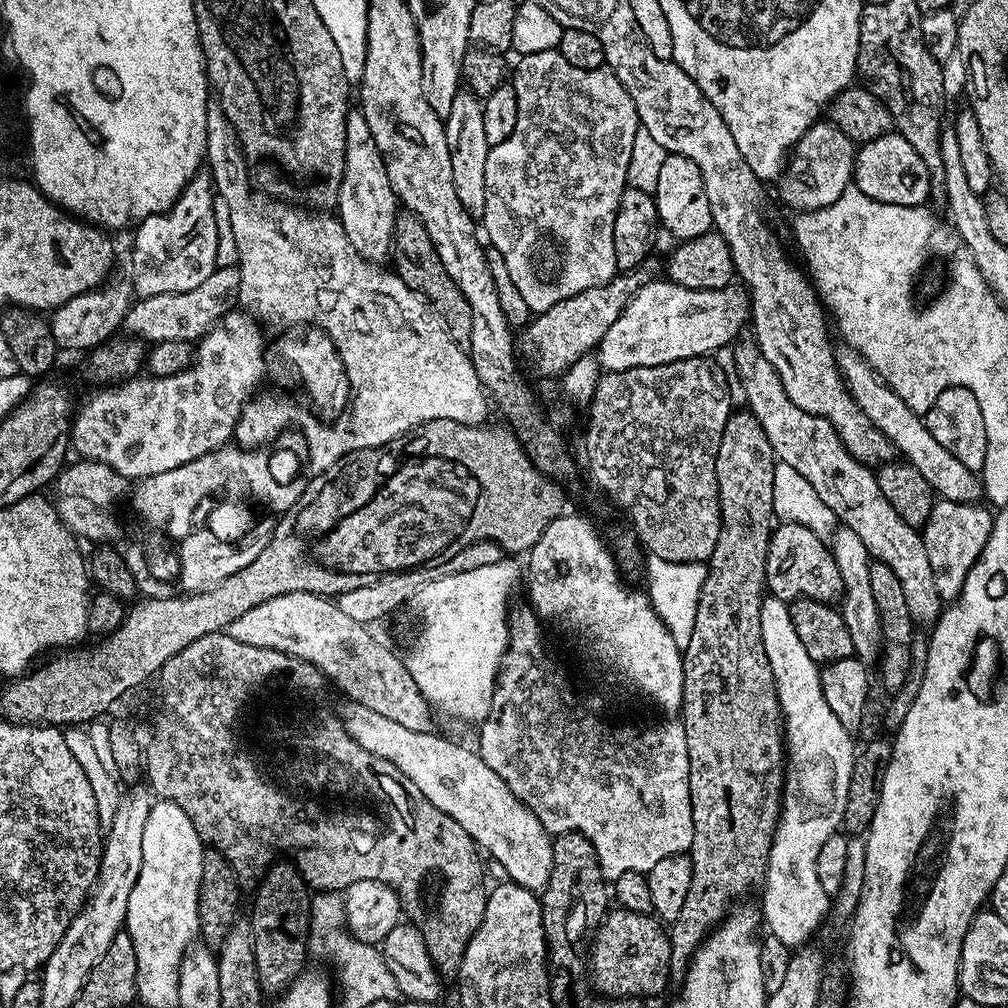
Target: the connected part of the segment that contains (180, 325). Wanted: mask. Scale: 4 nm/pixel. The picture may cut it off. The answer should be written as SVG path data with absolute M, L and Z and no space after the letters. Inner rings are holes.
M217 267L217 269L206 278L205 282L194 287L193 290L176 292L174 295L160 294L137 299L126 315L124 323L125 329L131 335L137 335L141 339L154 344L168 340L182 340L190 343L199 341L200 337L204 336L212 325L217 323L227 313L228 306L226 306L226 296L230 295L231 297L233 293L237 291L239 278L240 272L237 267Z

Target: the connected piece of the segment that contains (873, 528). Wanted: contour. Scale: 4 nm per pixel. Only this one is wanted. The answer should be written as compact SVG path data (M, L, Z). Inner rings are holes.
M752 342L742 344L735 350L734 362L742 392L748 402L747 409L754 414L759 425L762 426L763 433L766 434L767 441L772 447L772 455L779 463L794 466L794 470L798 470L798 474L802 474L802 478L806 478L806 482L810 482L810 486L814 486L818 498L822 498L822 502L826 502L826 506L830 506L830 510L834 510L837 521L843 527L854 530L854 534L858 534L858 538L862 538L862 546L866 546L869 557L873 561L890 566L890 570L894 570L894 575L902 586L902 594L906 594L906 606L910 610L913 621L917 625L931 626L935 624L940 618L942 601L934 586L934 570L930 570L930 560L926 558L924 537L917 529L902 522L902 518L898 518L898 514L894 511L894 506L890 506L890 502L886 502L886 497L882 495L882 489L878 487L875 471L867 464L860 464L850 455L843 442L838 438L834 426L820 428L820 432L816 432L816 436L784 436L784 396L780 396L780 392L776 392L776 396L772 396L774 366L766 361L757 345Z

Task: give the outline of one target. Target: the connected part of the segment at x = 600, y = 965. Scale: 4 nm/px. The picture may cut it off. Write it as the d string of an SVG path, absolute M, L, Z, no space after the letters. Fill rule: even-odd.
M617 907L603 917L595 940L596 949L590 952L590 972L596 975L595 987L605 997L651 998L658 995L670 981L670 942L665 925L659 919Z

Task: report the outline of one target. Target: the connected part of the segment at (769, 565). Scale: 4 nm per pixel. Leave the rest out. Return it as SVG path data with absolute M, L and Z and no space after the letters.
M780 522L772 529L768 538L768 553L766 554L766 574L764 582L767 591L785 602L794 600L822 600L836 602L841 599L844 587L842 574L838 574L838 566L832 557L831 547L814 530L806 530L806 526Z

